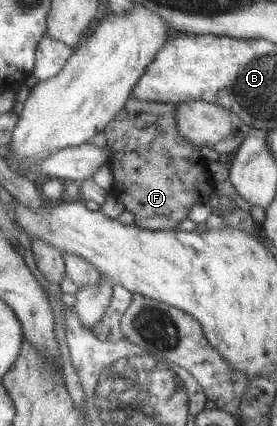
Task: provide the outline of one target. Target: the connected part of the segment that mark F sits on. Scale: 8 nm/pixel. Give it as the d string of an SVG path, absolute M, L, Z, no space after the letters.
M130 97L125 106L104 127L106 146L110 153L111 173L113 174L114 194L120 198L126 212L133 216L132 225L152 231L177 230L179 223L186 219L192 204L201 202L200 194L194 186L204 186L206 164L196 145L188 142L176 130L175 107L173 104L141 101Z

